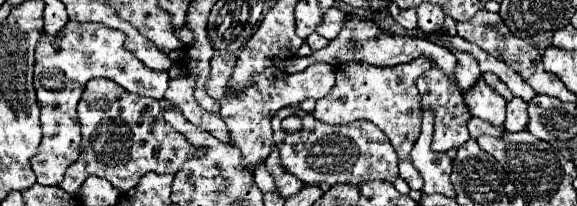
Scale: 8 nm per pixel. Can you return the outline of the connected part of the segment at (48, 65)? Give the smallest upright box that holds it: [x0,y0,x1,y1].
[31,23,169,185]

